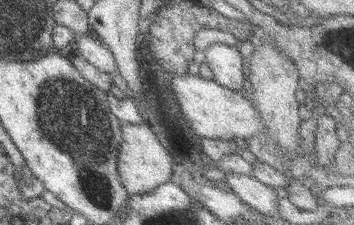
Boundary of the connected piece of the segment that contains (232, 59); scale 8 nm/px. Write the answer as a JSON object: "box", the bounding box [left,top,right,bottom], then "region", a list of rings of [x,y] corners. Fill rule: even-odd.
{"box":[204,44,245,92],"region":[[[212,44],[204,51],[204,63],[212,72],[213,80],[226,89],[240,92],[242,81],[245,79],[243,57],[235,47]]]}

